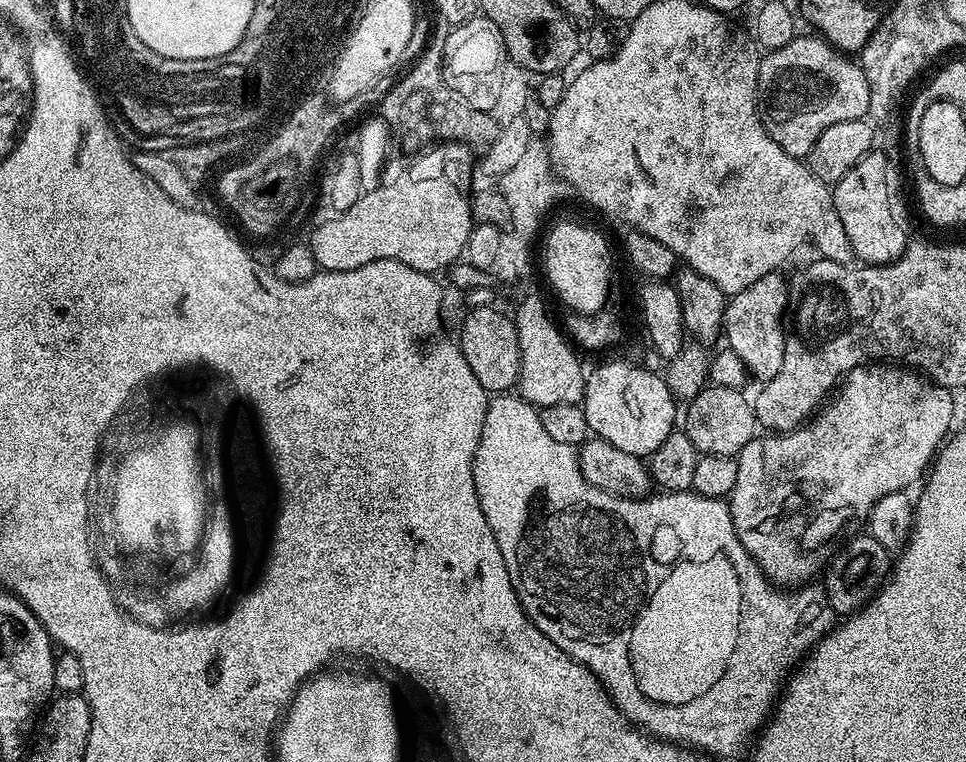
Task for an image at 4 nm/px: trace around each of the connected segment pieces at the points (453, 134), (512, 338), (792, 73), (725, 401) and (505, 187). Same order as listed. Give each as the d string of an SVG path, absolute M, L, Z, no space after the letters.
M440 36L431 37L424 50L411 68L397 83L393 83L389 89L392 98L396 96L418 96L418 98L444 98L444 106L450 106L448 115L450 124L448 125L446 140L450 142L461 142L468 145L473 150L485 152L489 149L499 135L497 120L493 118L491 112L478 111L462 98L460 94L455 94L444 84L441 76L441 56L444 53L444 39Z
M472 306L460 324L458 343L462 358L474 370L474 378L489 394L508 394L517 387L520 378L520 351L516 322L511 315L499 312L495 306Z
M798 34L786 46L768 52L760 65L756 87L760 121L766 134L786 154L801 158L808 157L826 126L865 119L870 102L870 86L859 63L819 35L811 35Z
M707 386L692 400L687 401L688 413L682 416L682 431L694 442L696 451L701 456L731 456L739 457L740 451L757 435L756 410L751 399L744 397L745 393L738 388L721 388Z
M530 149L518 159L514 167L502 175L500 194L505 198L510 211L510 228L503 231L504 249L496 253L492 276L500 283L514 284L532 270L532 244L552 204L568 194L568 187L555 175L551 161L545 153Z

